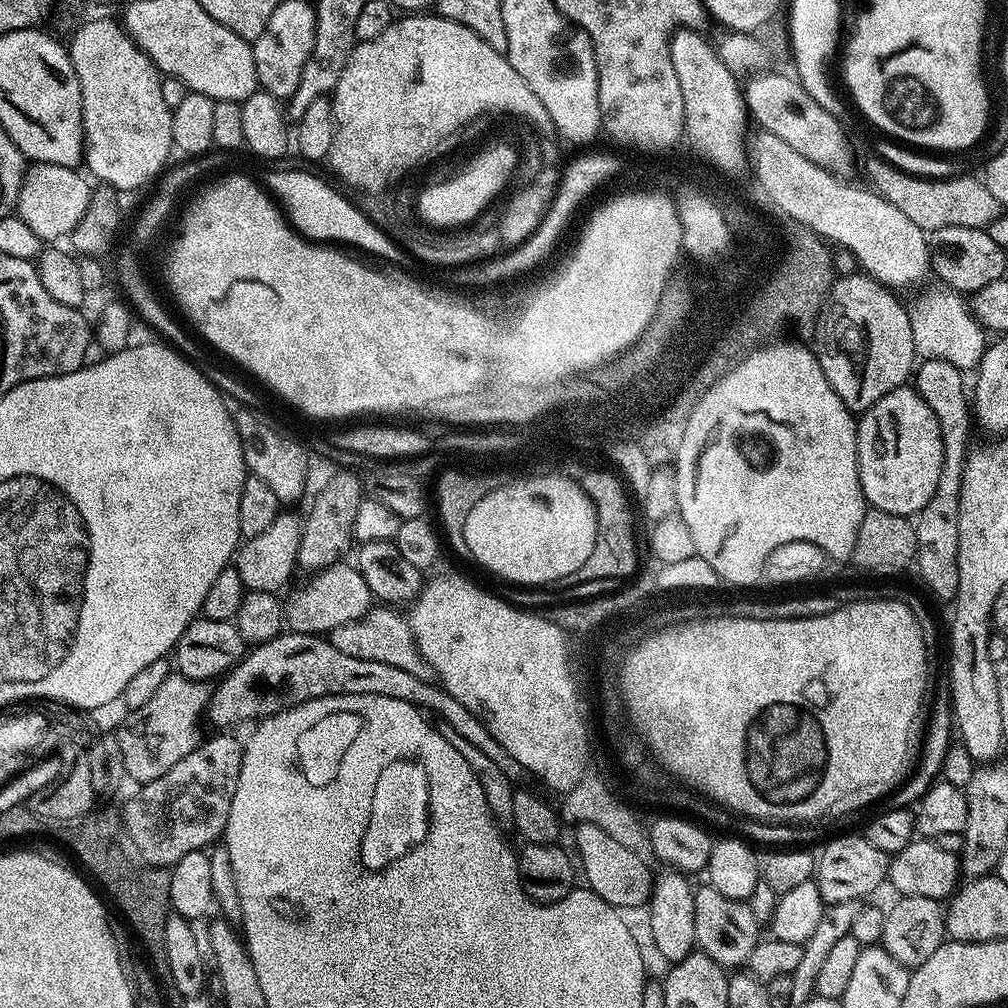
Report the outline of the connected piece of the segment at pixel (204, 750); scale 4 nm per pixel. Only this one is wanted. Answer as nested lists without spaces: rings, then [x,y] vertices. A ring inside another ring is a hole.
[[[212,734],[162,778],[150,781],[122,811],[122,824],[148,866],[173,866],[186,854],[215,845],[230,818],[230,802],[242,770],[244,744],[236,734]]]

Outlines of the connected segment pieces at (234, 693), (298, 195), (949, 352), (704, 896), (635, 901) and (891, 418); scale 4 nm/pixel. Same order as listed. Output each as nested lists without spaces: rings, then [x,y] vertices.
[[[288,630],[270,642],[257,644],[220,682],[217,688],[211,689],[206,707],[206,720],[208,718],[216,730],[232,730],[235,724],[244,724],[247,720],[259,722],[319,696],[341,696],[344,692],[382,694],[410,702],[421,710],[430,708],[438,712],[441,721],[452,726],[462,738],[466,738],[466,742],[478,746],[510,781],[519,782],[526,776],[524,767],[504,749],[502,742],[491,736],[484,723],[470,710],[466,710],[458,698],[445,692],[439,683],[406,674],[406,670],[398,666],[386,666],[386,662],[369,662],[366,658],[342,654],[342,650],[338,650],[331,639],[320,634]]]
[[[284,168],[281,172],[272,172],[268,176],[266,188],[278,201],[288,223],[301,236],[313,242],[335,242],[340,246],[353,244],[372,256],[381,256],[392,264],[404,264],[408,256],[401,246],[385,229],[376,225],[370,217],[353,204],[343,191],[331,188],[320,176],[312,172],[303,172],[300,168]]]
[[[944,286],[935,287],[910,308],[917,357],[920,360],[945,360],[961,370],[975,369],[986,347],[986,329],[976,320],[969,301],[961,293]]]
[[[710,886],[697,887],[694,898],[694,934],[696,948],[721,964],[726,970],[736,970],[747,965],[754,946],[762,939],[762,921],[754,918],[751,903],[746,900],[726,898]]]
[[[581,822],[575,827],[574,842],[578,850],[578,862],[585,883],[599,897],[601,903],[614,905],[621,910],[640,909],[651,899],[654,874],[637,849],[623,846],[600,826]]]
[[[915,387],[895,388],[859,417],[856,441],[865,501],[883,512],[915,517],[930,502],[938,486],[938,474],[942,474],[944,443],[934,410],[926,406]]]

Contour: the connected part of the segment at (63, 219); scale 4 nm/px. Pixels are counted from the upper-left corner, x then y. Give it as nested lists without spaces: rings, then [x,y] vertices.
[[[36,164],[27,169],[24,185],[20,188],[18,215],[30,230],[34,230],[34,234],[38,234],[41,242],[71,237],[78,222],[82,222],[92,202],[94,188],[78,173],[76,168],[53,164]]]

